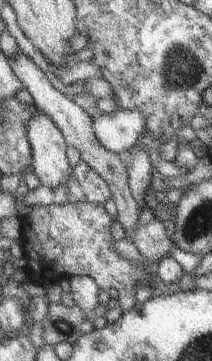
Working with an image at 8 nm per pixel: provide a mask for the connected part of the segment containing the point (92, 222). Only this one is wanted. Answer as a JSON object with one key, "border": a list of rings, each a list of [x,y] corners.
{"border":[[[65,203],[60,205],[32,205],[26,216],[21,219],[21,236],[19,244],[22,248],[23,258],[26,261],[24,270],[29,277],[28,282],[36,286],[46,287],[49,283],[58,282],[63,277],[70,278],[73,275],[90,278],[101,291],[113,288],[118,292],[118,305],[122,311],[128,311],[136,304],[135,293],[139,287],[148,286],[151,290],[164,291],[164,293],[180,293],[194,289],[190,274],[183,275],[176,283],[167,284],[161,282],[155,275],[146,272],[146,268],[133,267],[130,262],[122,259],[114,251],[110,235],[110,216],[106,214],[103,204]]]}

